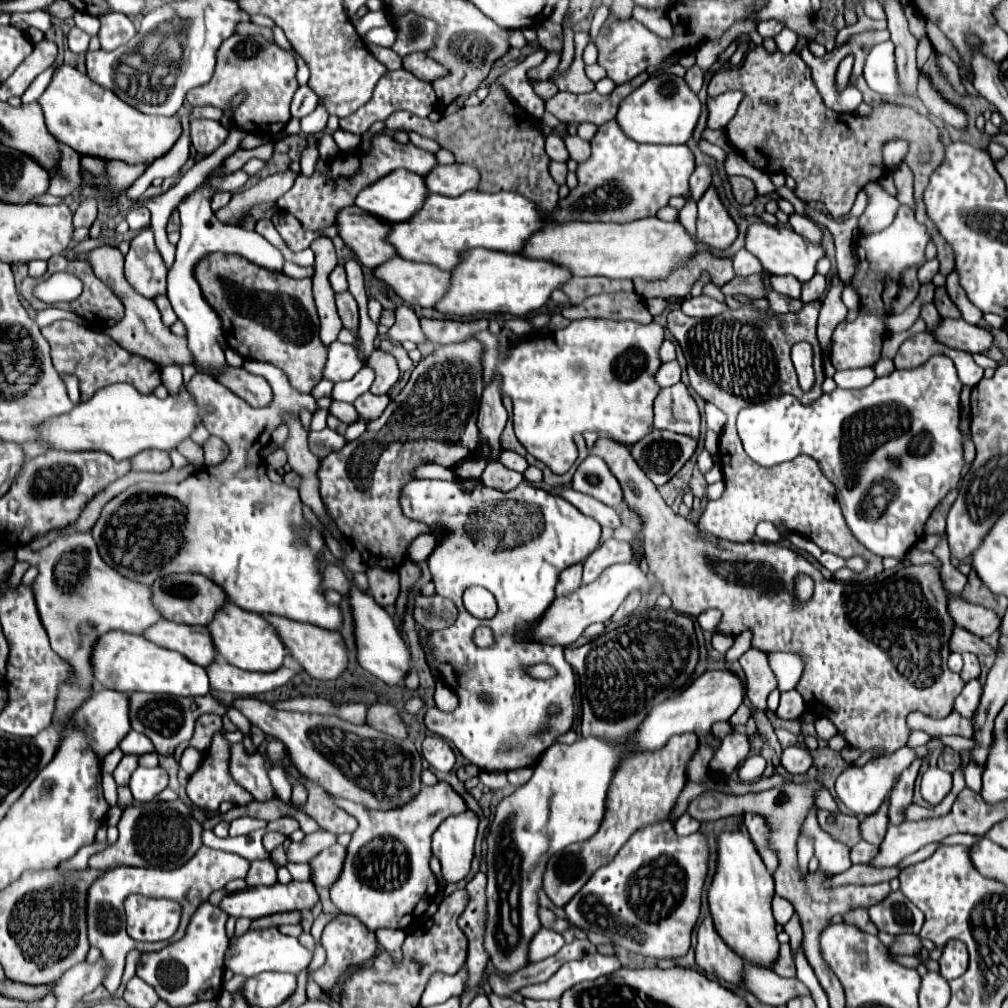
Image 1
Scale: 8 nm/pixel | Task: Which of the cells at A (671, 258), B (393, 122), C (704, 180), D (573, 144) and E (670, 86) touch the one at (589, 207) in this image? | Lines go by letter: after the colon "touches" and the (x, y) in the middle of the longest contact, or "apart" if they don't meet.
A: touches (600, 222)
B: touches (554, 209)
C: touches (688, 187)
D: touches (590, 153)
E: touches (641, 142)

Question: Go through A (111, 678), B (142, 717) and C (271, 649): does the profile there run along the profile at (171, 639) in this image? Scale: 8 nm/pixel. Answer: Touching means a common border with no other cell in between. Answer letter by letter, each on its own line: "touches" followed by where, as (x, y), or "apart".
A: touches (172, 650)
B: apart
C: touches (212, 640)

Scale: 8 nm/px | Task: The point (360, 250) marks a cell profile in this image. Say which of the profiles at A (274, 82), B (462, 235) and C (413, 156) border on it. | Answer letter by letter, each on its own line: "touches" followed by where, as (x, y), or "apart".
A: apart
B: touches (390, 243)
C: touches (340, 210)

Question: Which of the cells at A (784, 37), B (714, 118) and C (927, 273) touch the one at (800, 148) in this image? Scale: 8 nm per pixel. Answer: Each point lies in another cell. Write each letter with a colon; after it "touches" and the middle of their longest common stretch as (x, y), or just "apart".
A: touches (784, 53)
B: touches (739, 104)
C: touches (939, 263)

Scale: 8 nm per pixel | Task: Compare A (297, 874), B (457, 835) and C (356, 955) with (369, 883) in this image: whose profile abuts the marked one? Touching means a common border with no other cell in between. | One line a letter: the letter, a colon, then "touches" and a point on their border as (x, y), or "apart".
A: apart
B: touches (438, 826)
C: touches (358, 919)

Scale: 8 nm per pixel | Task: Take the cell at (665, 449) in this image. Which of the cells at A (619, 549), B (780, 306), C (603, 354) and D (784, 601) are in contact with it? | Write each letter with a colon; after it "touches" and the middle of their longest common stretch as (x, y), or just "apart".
A: apart
B: apart
C: touches (641, 438)
D: touches (641, 467)

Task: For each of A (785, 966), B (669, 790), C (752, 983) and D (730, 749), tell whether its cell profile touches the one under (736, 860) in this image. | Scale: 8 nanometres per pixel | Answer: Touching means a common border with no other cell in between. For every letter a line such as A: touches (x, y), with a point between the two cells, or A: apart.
A: touches (777, 956)
B: apart
C: touches (757, 964)
D: apart

